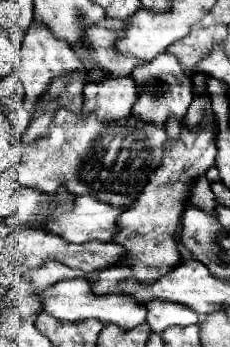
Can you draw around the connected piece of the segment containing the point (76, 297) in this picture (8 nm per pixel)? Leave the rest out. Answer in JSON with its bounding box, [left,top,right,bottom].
[43,278,147,328]

